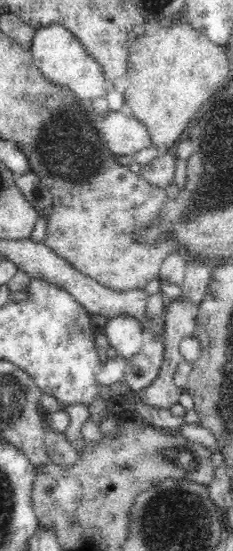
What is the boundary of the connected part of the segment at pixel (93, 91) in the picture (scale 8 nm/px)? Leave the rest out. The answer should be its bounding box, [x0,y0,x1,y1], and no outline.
[30,23,110,101]

